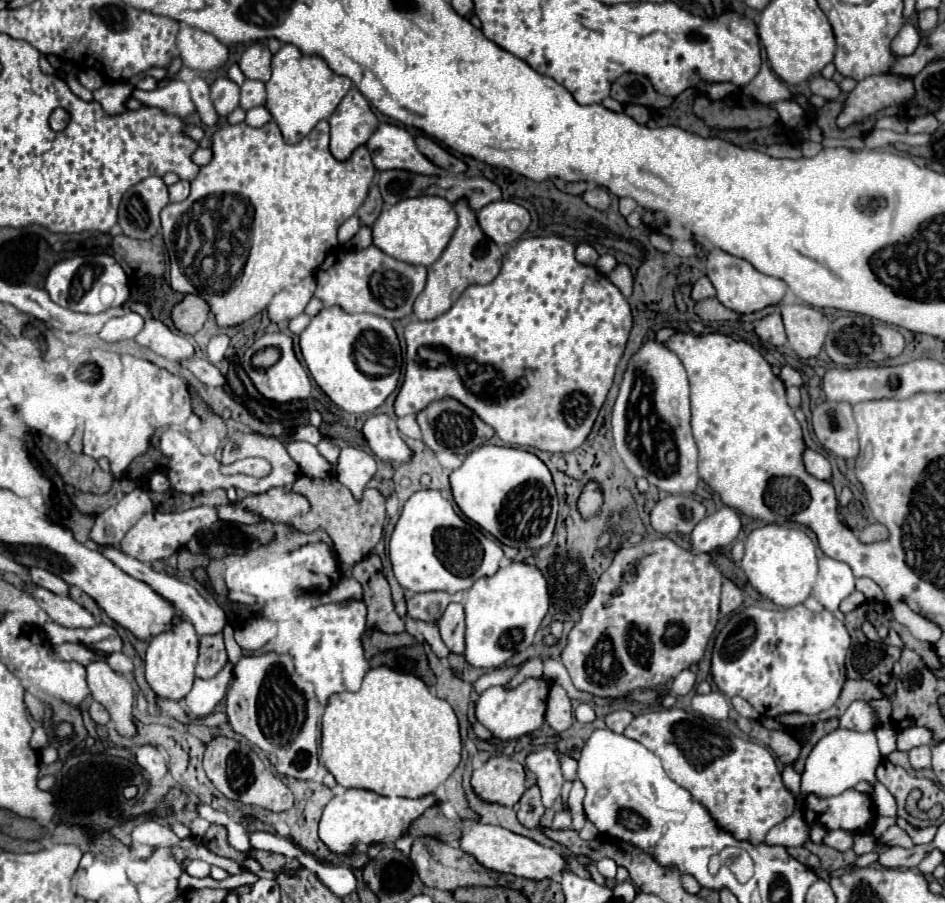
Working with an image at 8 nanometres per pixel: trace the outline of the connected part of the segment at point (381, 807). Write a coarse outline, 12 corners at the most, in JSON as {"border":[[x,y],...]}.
{"border":[[328,770],[334,798],[320,840],[334,854],[356,844],[390,844],[432,804],[344,788]]}

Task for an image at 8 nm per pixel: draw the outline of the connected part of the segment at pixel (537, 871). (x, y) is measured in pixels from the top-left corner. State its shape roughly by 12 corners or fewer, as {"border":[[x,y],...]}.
{"border":[[474,824],[464,852],[502,874],[544,880],[568,860],[502,826]]}

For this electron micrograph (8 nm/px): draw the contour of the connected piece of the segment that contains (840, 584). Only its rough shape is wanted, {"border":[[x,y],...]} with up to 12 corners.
{"border":[[822,556],[814,596],[830,610],[854,592],[848,564]]}

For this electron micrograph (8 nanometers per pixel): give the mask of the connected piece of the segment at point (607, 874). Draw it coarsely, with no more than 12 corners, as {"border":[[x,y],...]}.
{"border":[[612,858],[596,862],[604,878],[616,878],[616,862]]}

